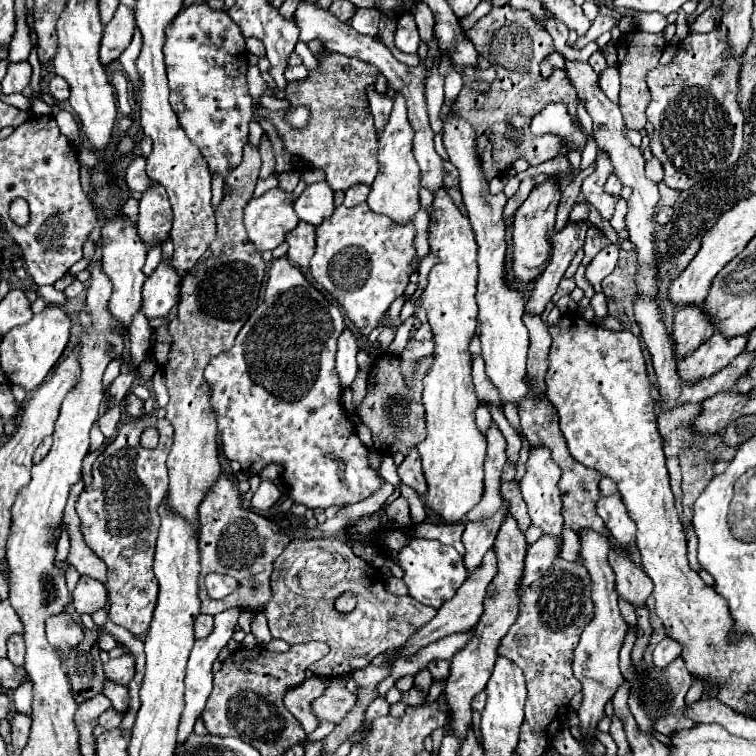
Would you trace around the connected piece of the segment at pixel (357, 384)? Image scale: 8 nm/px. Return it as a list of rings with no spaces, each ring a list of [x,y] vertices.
[[[361,370],[361,372],[355,376],[355,380],[353,380],[353,384],[351,384],[351,392],[353,392],[353,406],[357,406],[357,404],[363,400],[365,392],[367,392],[367,372]]]

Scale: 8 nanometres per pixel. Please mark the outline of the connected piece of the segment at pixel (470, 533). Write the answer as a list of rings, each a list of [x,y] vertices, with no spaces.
[[[503,500],[503,506],[489,518],[481,520],[481,522],[469,522],[465,526],[465,532],[463,532],[463,544],[467,548],[467,554],[463,556],[465,558],[465,566],[467,570],[473,570],[481,564],[485,552],[489,548],[493,548],[493,542],[495,542],[495,536],[499,532],[499,526],[503,524],[503,520],[509,516],[509,502]]]

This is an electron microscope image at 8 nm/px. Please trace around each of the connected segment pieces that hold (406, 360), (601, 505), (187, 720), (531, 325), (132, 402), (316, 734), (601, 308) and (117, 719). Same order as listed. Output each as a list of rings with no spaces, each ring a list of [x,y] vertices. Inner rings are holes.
[[[409,340],[407,348],[405,348],[403,354],[401,354],[403,370],[405,370],[407,376],[411,374],[411,368],[413,368],[413,364],[415,364],[417,360],[433,354],[433,346],[435,346],[435,344],[433,344],[431,340],[421,340],[421,342],[419,342],[419,340]]]
[[[619,494],[601,496],[597,502],[597,514],[603,518],[615,542],[629,550],[629,556],[633,558],[633,562],[639,562],[639,554],[635,546],[635,522],[629,518],[621,502],[621,496]]]
[[[233,606],[233,608],[227,608],[225,612],[217,614],[215,616],[215,628],[213,632],[203,638],[203,640],[195,640],[195,646],[191,650],[191,656],[189,656],[189,664],[187,664],[187,676],[185,676],[185,710],[181,714],[181,722],[179,722],[179,732],[177,732],[177,750],[175,754],[179,752],[179,748],[187,742],[189,734],[193,732],[193,726],[197,722],[197,718],[201,716],[203,708],[205,708],[205,702],[211,694],[211,682],[213,682],[213,662],[217,660],[221,648],[227,646],[227,642],[231,640],[233,632],[235,632],[235,626],[237,626],[237,618],[239,618],[239,612],[241,608],[239,606]]]
[[[525,312],[523,322],[525,322],[529,336],[531,336],[527,374],[533,378],[535,390],[543,392],[545,390],[545,372],[547,372],[547,356],[549,356],[549,348],[551,348],[549,328],[541,320],[539,314],[531,314],[531,312]]]
[[[127,394],[125,396],[125,410],[127,410],[129,416],[139,418],[141,410],[143,410],[143,400],[139,400],[135,394]]]
[[[322,721],[318,728],[308,736],[309,741],[322,740],[329,735],[335,728],[335,724],[327,721]]]
[[[595,293],[590,300],[590,305],[595,311],[596,323],[602,326],[603,317],[607,316],[607,299],[604,293]]]
[[[109,708],[107,712],[103,712],[103,714],[99,716],[99,724],[101,724],[105,730],[117,728],[117,726],[121,724],[121,720],[123,720],[123,714],[117,712],[115,708]]]

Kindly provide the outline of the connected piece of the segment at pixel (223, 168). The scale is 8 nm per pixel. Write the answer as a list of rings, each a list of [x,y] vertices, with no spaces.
[[[205,2],[203,4],[191,4],[189,8],[183,8],[173,22],[167,28],[167,40],[165,40],[165,64],[167,64],[167,76],[171,86],[171,106],[185,128],[187,136],[201,148],[211,172],[217,172],[221,176],[227,176],[235,166],[241,164],[243,146],[247,142],[249,134],[249,122],[253,120],[251,112],[251,96],[247,90],[247,46],[245,36],[241,36],[241,28],[229,16],[225,10],[211,10]]]

